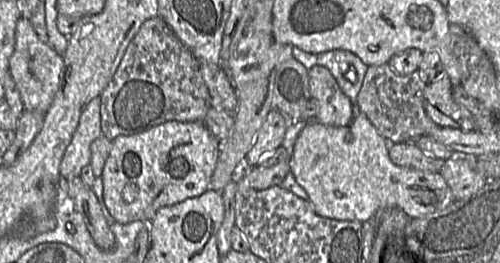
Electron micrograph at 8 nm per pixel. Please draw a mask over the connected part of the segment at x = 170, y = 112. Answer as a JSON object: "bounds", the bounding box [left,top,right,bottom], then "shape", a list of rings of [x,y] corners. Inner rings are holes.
{"bounds":[100,16,210,140],"shape":[[[160,16],[142,23],[100,99],[102,135],[110,140],[140,133],[167,121],[204,122],[210,107],[198,59]]]}

